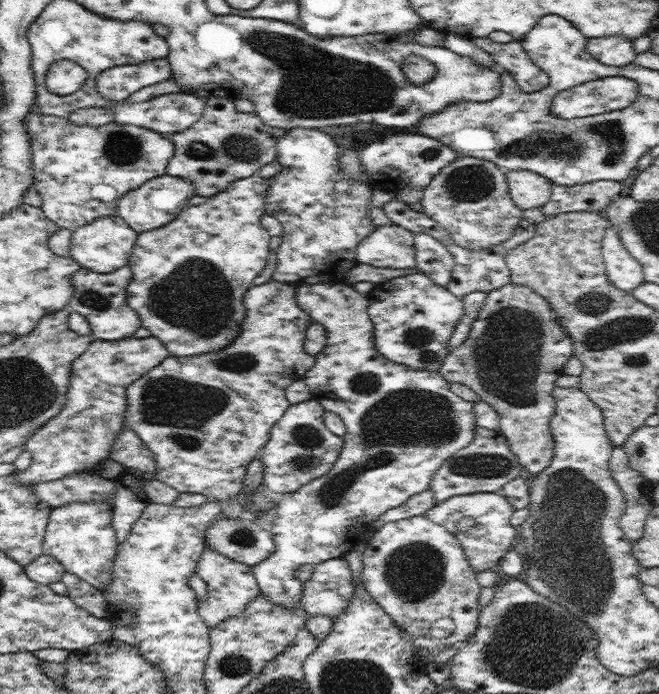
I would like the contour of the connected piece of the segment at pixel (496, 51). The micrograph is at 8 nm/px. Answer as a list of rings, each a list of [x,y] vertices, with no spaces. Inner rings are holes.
[[[472,38],[470,42],[478,49],[489,52],[503,68],[503,72],[507,73],[524,92],[533,93],[548,86],[548,74],[536,66],[530,55],[522,48],[520,40],[498,44],[490,38]]]

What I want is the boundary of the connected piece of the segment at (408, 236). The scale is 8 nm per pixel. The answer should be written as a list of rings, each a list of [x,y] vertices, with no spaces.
[[[395,225],[376,226],[356,248],[358,263],[378,268],[412,269],[417,266],[415,237],[409,230]]]

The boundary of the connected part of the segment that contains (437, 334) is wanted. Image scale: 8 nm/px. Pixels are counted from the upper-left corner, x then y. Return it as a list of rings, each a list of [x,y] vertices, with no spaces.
[[[420,272],[375,284],[367,296],[376,350],[408,368],[438,371],[448,356],[450,337],[464,316],[463,297],[457,297]]]

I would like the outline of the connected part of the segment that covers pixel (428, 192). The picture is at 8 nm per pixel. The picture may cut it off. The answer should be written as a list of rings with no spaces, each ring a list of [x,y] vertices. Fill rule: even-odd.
[[[458,155],[455,161],[440,170],[432,182],[423,188],[421,200],[423,211],[450,233],[456,245],[472,251],[490,249],[508,240],[523,219],[523,210],[518,208],[511,199],[505,173],[506,170],[496,163]]]

